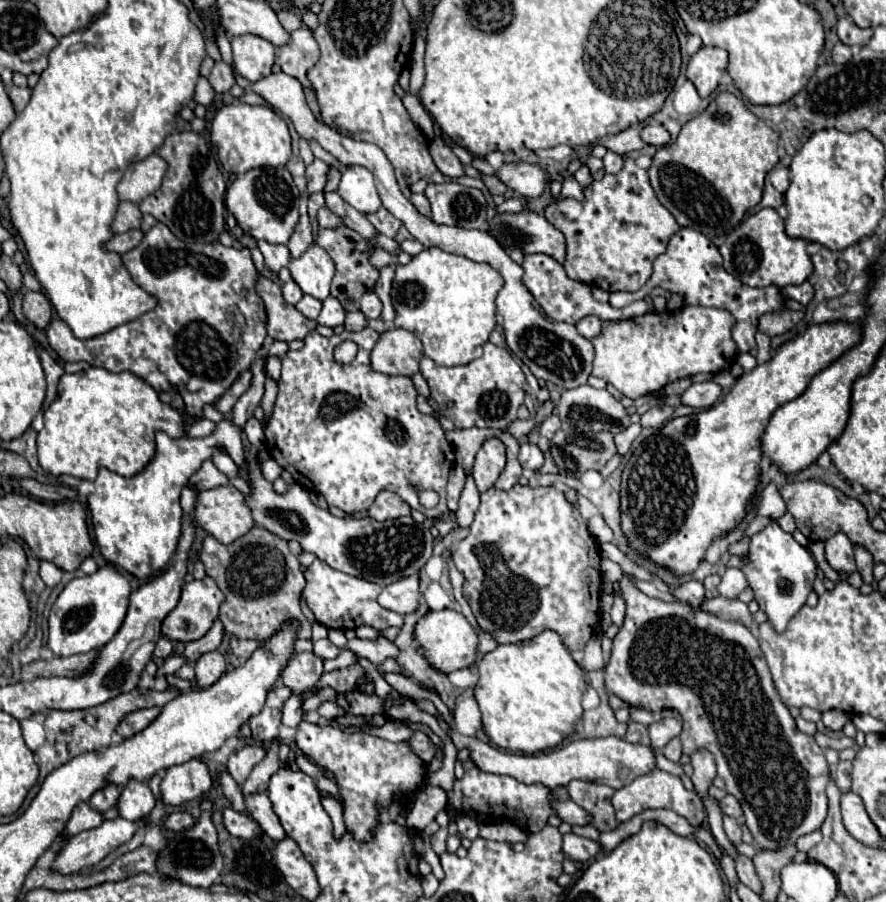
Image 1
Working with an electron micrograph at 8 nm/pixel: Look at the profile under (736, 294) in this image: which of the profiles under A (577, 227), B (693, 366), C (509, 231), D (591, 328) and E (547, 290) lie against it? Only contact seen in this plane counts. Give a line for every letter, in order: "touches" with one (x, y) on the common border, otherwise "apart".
A: touches (652, 268)
B: touches (729, 312)
C: apart
D: apart
E: touches (626, 304)

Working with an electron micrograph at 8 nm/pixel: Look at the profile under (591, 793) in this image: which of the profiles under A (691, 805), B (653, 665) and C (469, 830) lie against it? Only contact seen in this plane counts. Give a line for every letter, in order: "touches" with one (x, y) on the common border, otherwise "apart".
A: touches (613, 808)
B: apart
C: apart

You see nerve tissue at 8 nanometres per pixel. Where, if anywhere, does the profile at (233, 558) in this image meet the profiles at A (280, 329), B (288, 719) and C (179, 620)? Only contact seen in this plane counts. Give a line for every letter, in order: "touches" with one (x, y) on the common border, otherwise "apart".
A: apart
B: apart
C: touches (219, 590)

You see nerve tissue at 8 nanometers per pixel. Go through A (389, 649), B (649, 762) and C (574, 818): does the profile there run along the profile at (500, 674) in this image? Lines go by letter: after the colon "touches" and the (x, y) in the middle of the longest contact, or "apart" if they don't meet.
A: apart
B: touches (501, 747)
C: apart

